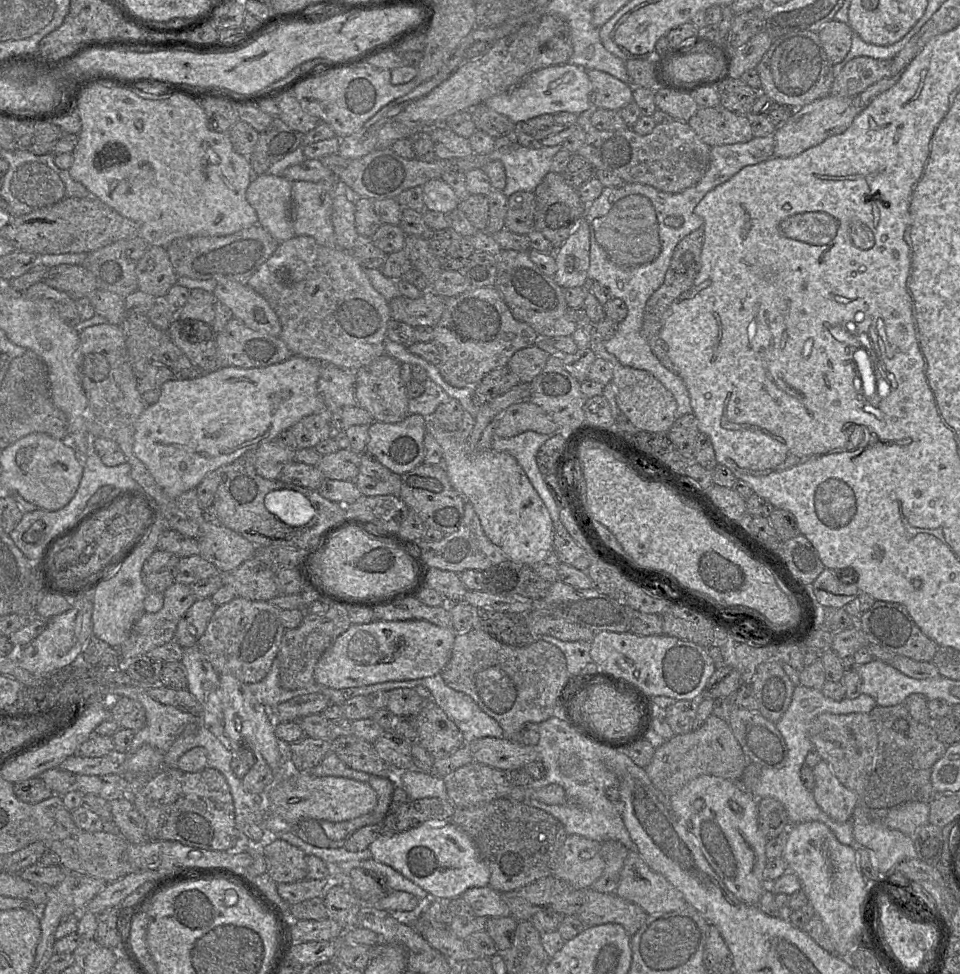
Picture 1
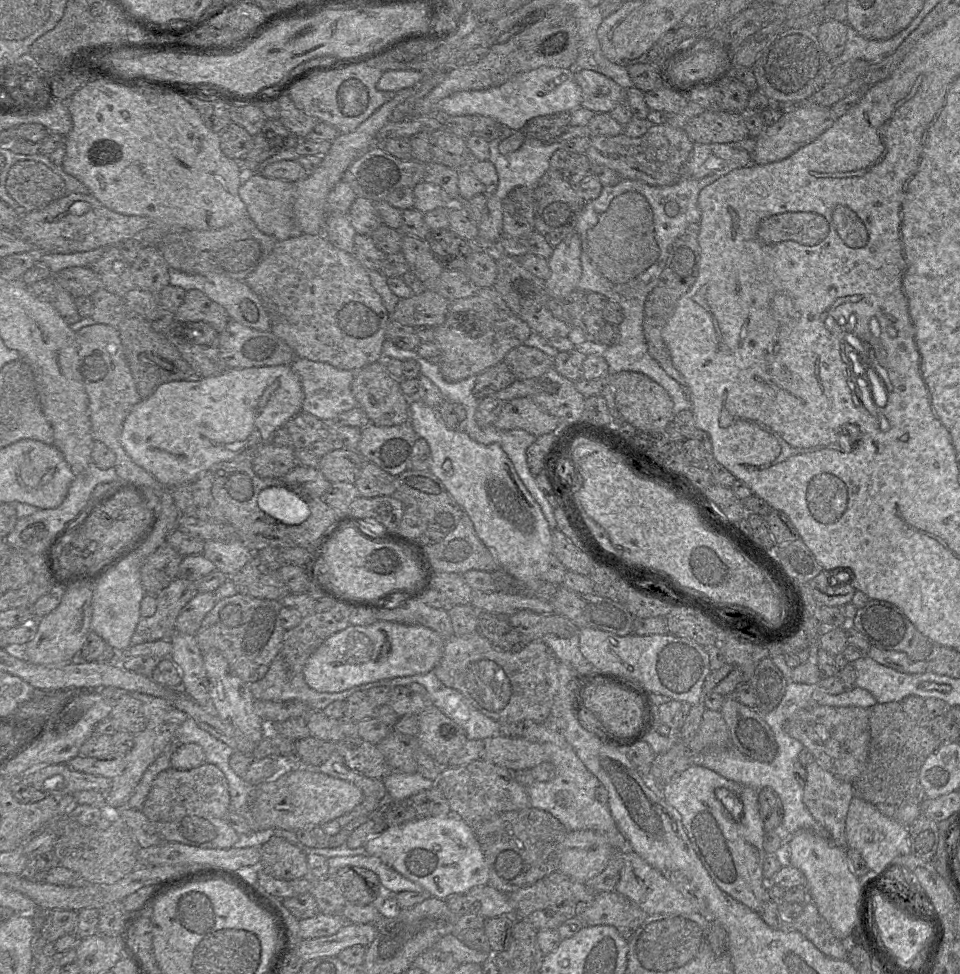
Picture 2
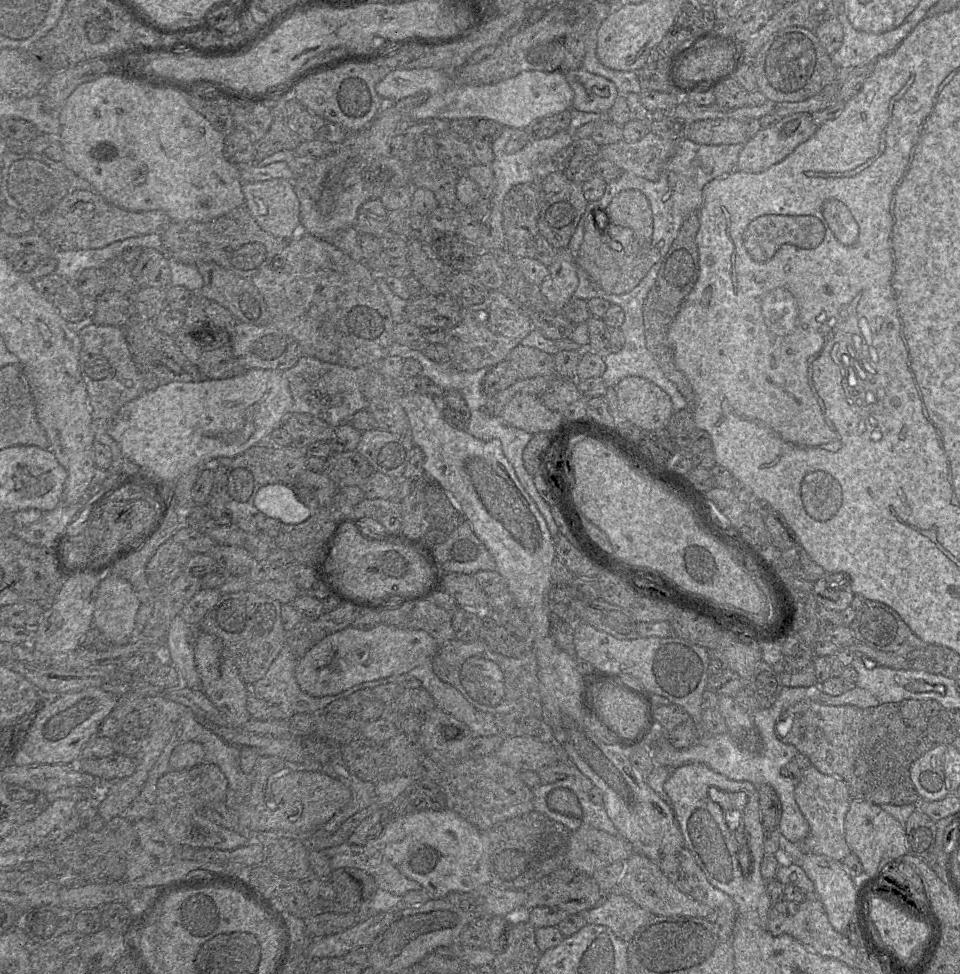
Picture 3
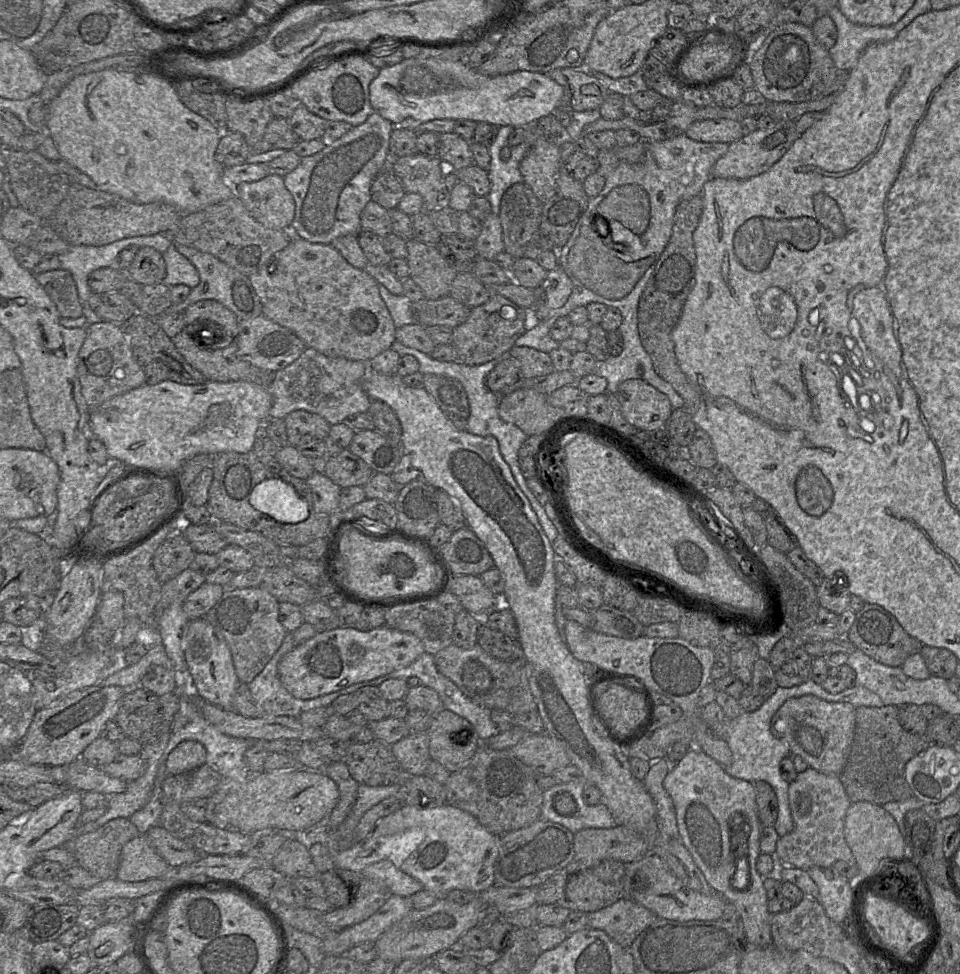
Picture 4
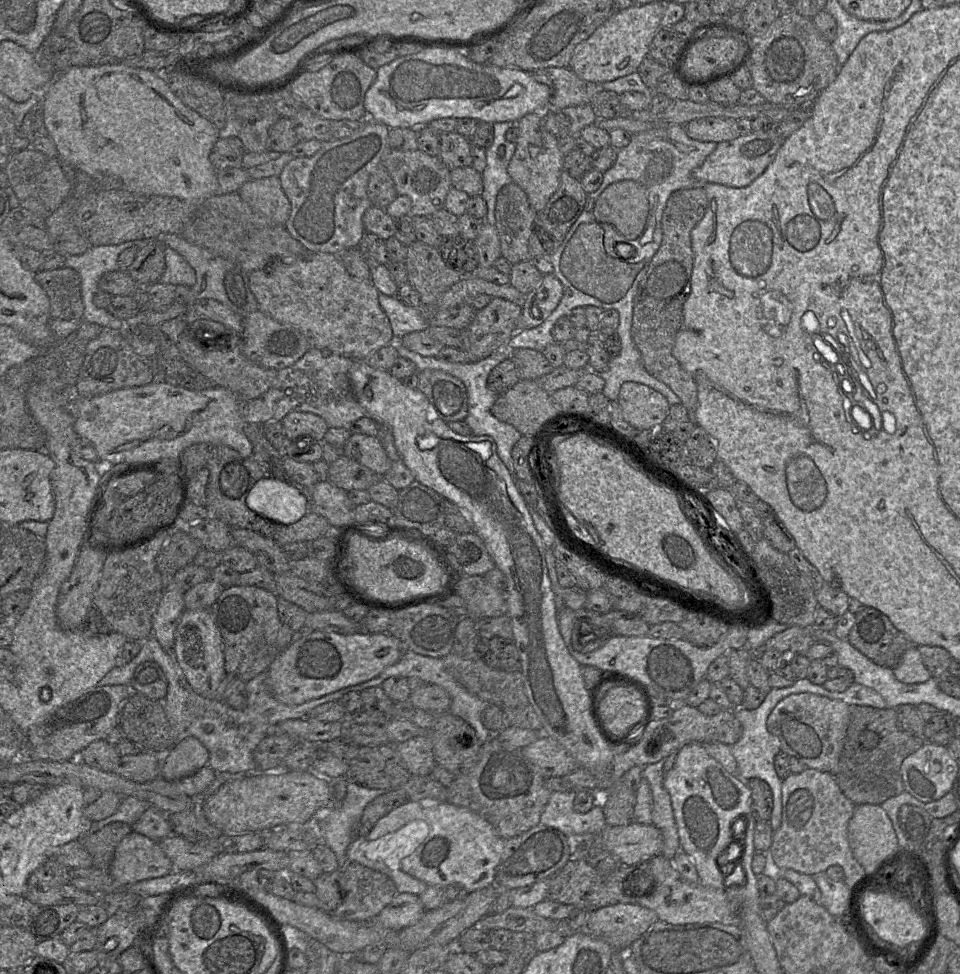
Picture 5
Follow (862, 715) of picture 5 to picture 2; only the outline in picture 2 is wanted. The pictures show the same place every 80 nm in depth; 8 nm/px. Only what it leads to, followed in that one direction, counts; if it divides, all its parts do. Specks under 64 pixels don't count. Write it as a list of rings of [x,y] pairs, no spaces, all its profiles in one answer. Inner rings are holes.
[[[877,703],[869,710],[870,743],[866,767],[864,771],[851,783],[854,797],[872,805],[921,805],[926,799],[926,793],[920,782],[920,770],[927,760],[942,744],[928,729],[925,723],[911,720],[902,708],[901,703]]]

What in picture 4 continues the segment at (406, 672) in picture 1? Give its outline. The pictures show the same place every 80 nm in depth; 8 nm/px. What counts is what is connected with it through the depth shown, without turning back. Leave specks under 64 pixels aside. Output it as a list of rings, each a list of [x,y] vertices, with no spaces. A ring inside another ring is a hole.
[[[387,625],[369,631],[354,626],[336,627],[318,632],[286,653],[278,664],[278,675],[291,695],[313,699],[402,669],[423,652],[423,644],[417,636]]]

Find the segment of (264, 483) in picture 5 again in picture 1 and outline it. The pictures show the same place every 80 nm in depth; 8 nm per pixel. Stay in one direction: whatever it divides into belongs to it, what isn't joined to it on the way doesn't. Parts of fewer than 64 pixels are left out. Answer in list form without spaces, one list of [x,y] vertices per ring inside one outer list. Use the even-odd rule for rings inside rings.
[[[288,489],[269,492],[264,498],[264,505],[270,513],[289,526],[303,526],[315,514],[306,496]]]

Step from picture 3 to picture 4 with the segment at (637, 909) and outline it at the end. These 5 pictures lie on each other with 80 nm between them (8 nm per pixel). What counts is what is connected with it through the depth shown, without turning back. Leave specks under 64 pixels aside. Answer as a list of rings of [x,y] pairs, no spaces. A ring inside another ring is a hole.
[[[626,898],[586,914],[588,927],[604,931],[618,945],[627,949],[643,930],[658,919],[648,908]]]

